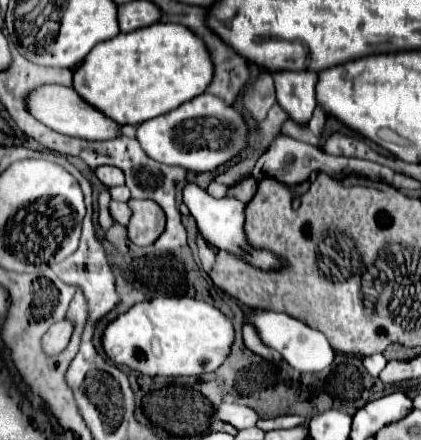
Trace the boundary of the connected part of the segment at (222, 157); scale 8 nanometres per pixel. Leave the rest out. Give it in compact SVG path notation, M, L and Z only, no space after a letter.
M202 93L166 115L144 121L136 131L142 149L154 161L166 165L180 165L196 173L216 171L220 165L238 157L248 147L248 135L250 133L244 115L210 93Z

